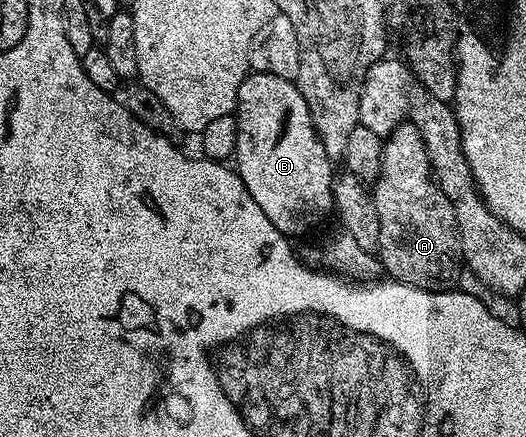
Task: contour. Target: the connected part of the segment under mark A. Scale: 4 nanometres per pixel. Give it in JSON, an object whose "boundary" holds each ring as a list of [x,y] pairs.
{"boundary":[[[404,123],[396,126],[383,142],[383,154],[379,175],[373,182],[373,196],[377,207],[377,223],[381,223],[377,261],[387,268],[386,276],[396,281],[420,287],[434,286],[434,281],[443,281],[457,264],[459,235],[454,205],[442,193],[431,171],[429,155],[416,126]]]}

